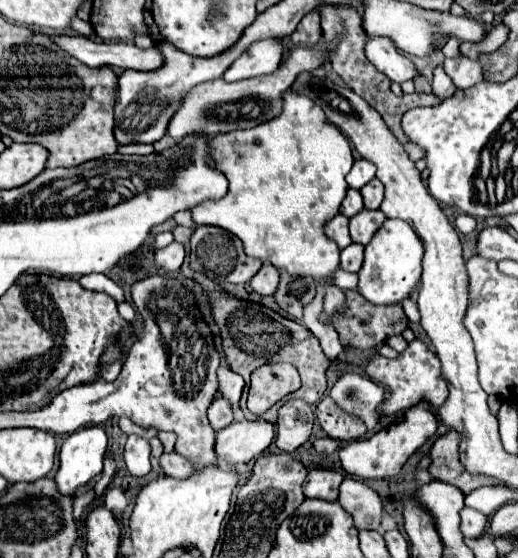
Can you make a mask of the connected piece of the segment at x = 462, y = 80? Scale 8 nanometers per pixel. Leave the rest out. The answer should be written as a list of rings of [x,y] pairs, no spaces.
[[[467,56],[445,58],[443,70],[453,80],[455,88],[471,88],[477,82],[483,82],[483,70],[479,60],[469,60]]]

